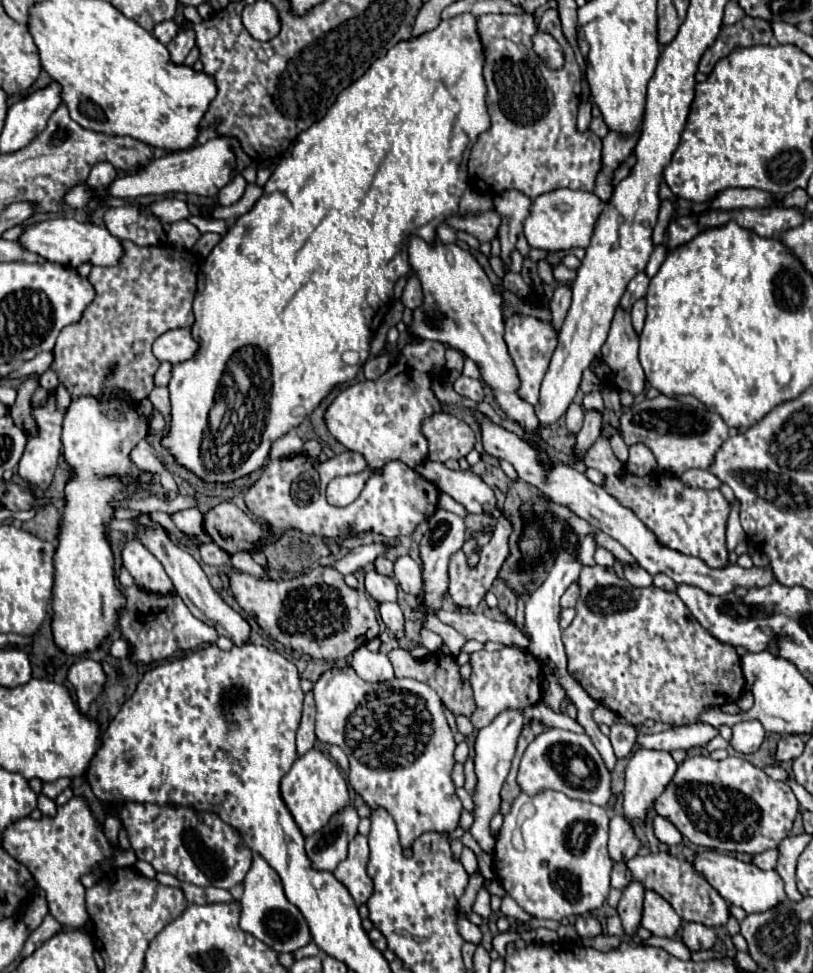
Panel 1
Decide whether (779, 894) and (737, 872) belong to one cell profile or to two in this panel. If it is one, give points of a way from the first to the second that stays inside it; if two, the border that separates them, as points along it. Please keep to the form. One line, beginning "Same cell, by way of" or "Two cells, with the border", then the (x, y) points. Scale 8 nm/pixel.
Same cell, by way of (759, 884)

